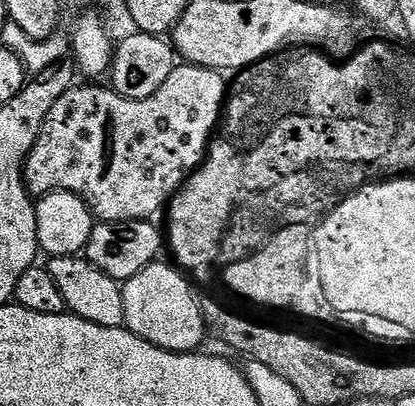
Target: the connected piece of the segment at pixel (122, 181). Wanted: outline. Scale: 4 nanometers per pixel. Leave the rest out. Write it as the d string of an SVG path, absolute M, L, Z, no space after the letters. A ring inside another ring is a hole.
M183 62L175 67L173 74L169 74L169 78L165 78L165 86L161 86L161 90L157 90L157 94L153 94L144 100L125 98L107 86L104 86L104 88L82 88L82 86L71 88L65 94L61 94L61 98L57 98L57 106L53 106L53 110L49 110L39 140L33 146L27 164L23 167L23 180L27 183L27 191L35 198L50 192L72 192L77 194L89 205L96 221L99 222L151 220L154 217L154 212L162 213L166 209L171 197L179 191L181 185L187 181L187 177L203 163L203 157L207 155L212 135L221 123L225 97L229 91L225 80L223 84L223 76L222 71L214 68L202 68L196 64Z

